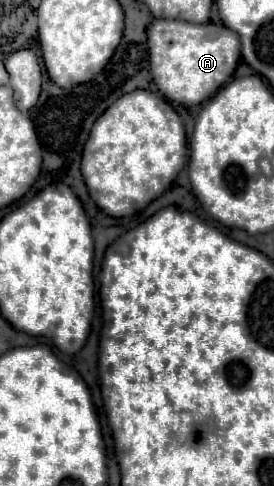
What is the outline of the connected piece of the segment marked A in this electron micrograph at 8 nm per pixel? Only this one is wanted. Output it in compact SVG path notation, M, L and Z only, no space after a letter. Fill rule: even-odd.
M154 20L148 28L150 72L158 90L184 106L198 106L228 82L241 61L240 38L218 24L192 24L182 20Z

